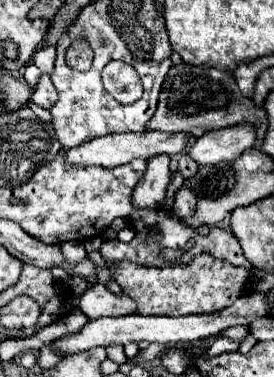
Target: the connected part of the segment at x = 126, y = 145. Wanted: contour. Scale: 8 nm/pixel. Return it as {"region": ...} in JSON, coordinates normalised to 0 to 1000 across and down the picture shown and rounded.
{"region":[[[529,347],[529,353],[405,353],[383,363],[347,363],[332,374],[310,374],[281,390],[237,395],[237,427],[274,443],[427,443],[456,438],[493,416],[544,422],[558,411],[639,411],[661,406],[682,385],[682,353],[580,353],[580,347]]]}

